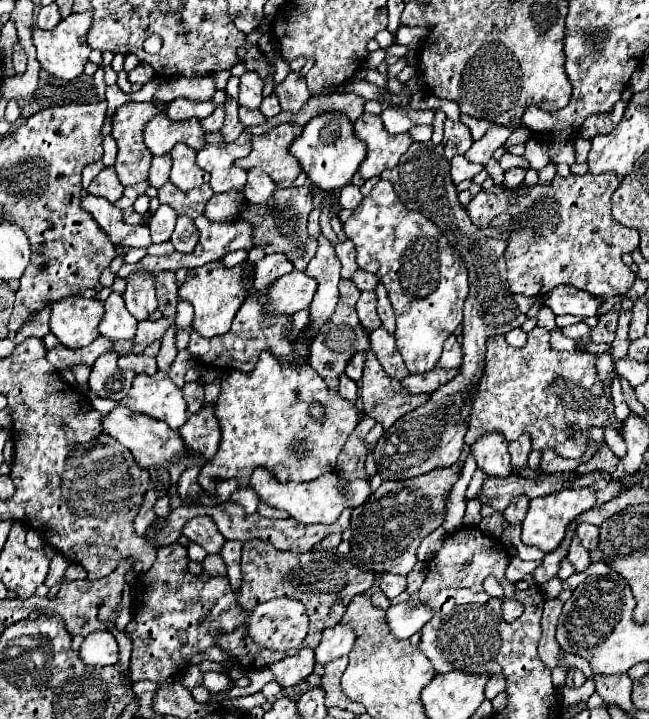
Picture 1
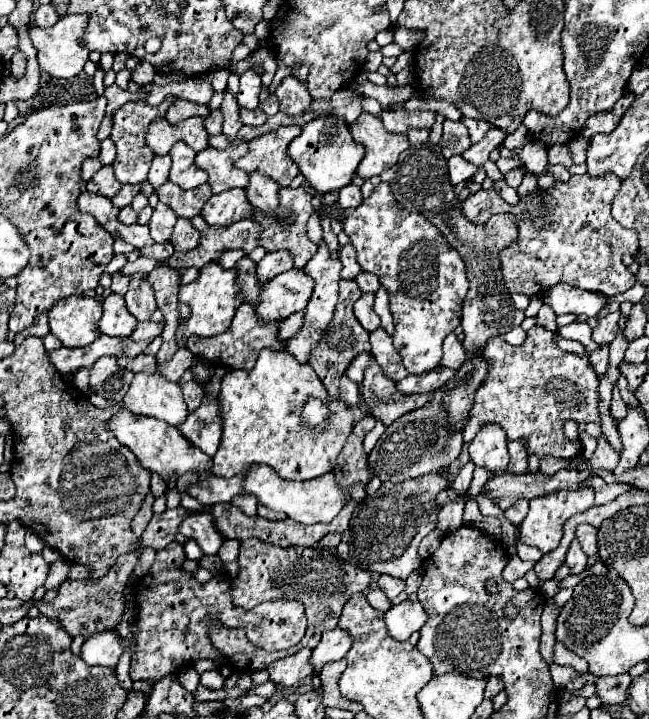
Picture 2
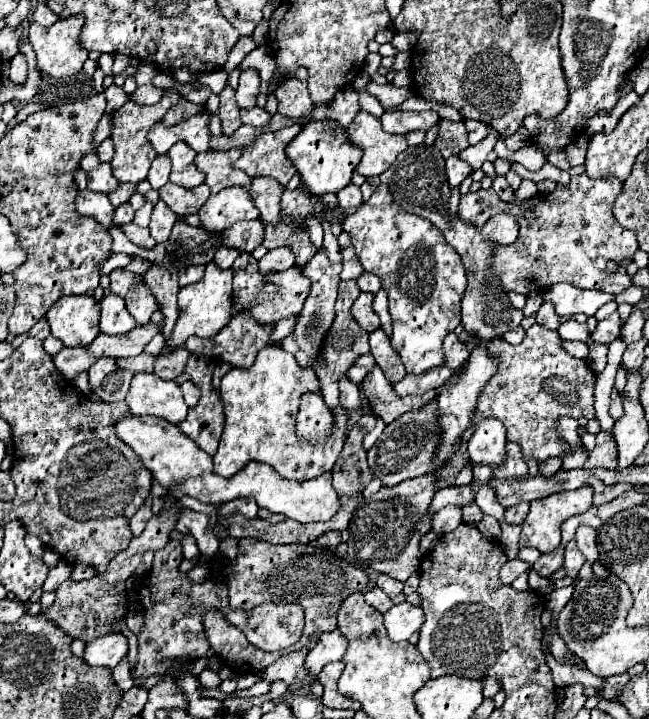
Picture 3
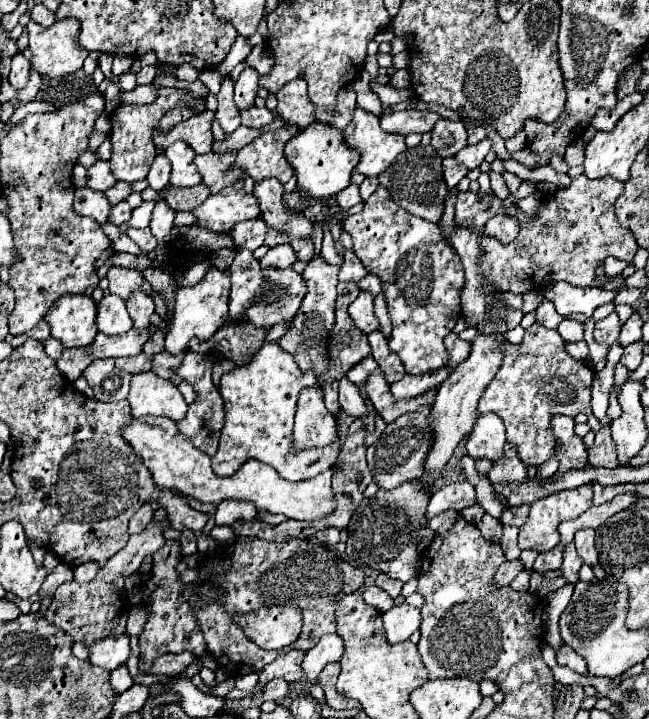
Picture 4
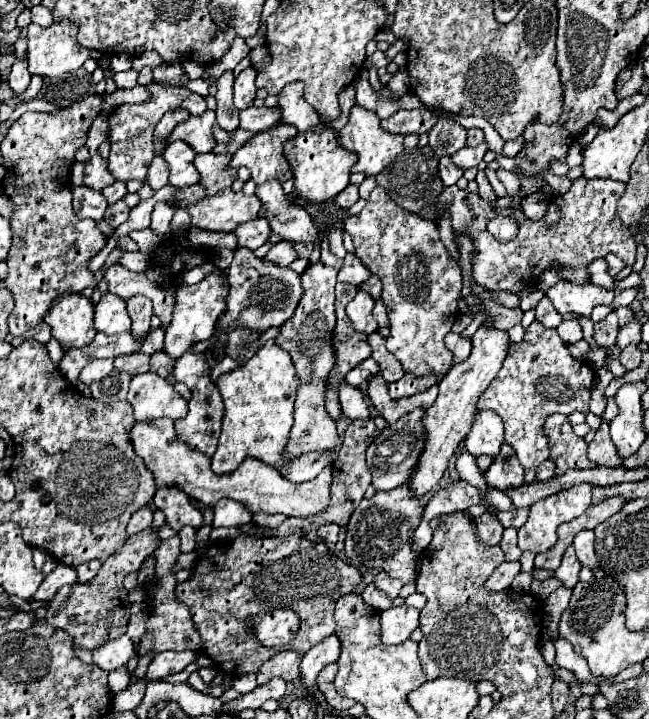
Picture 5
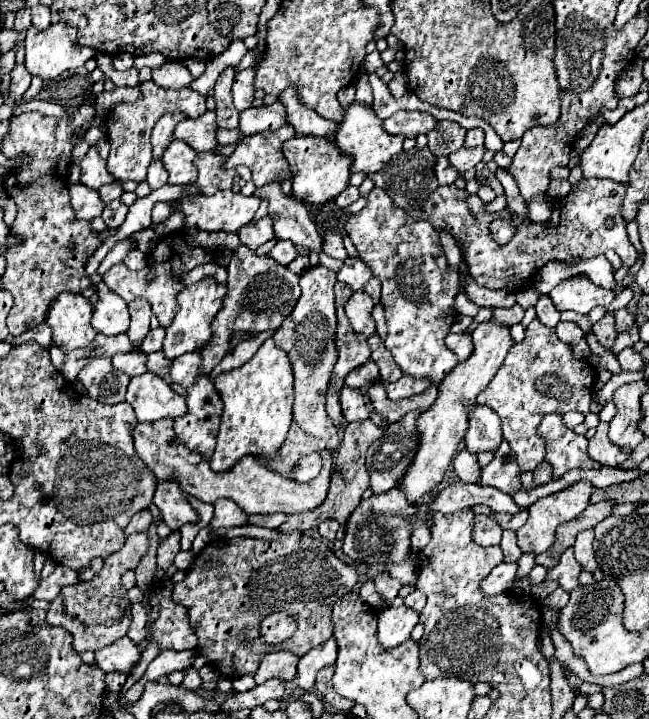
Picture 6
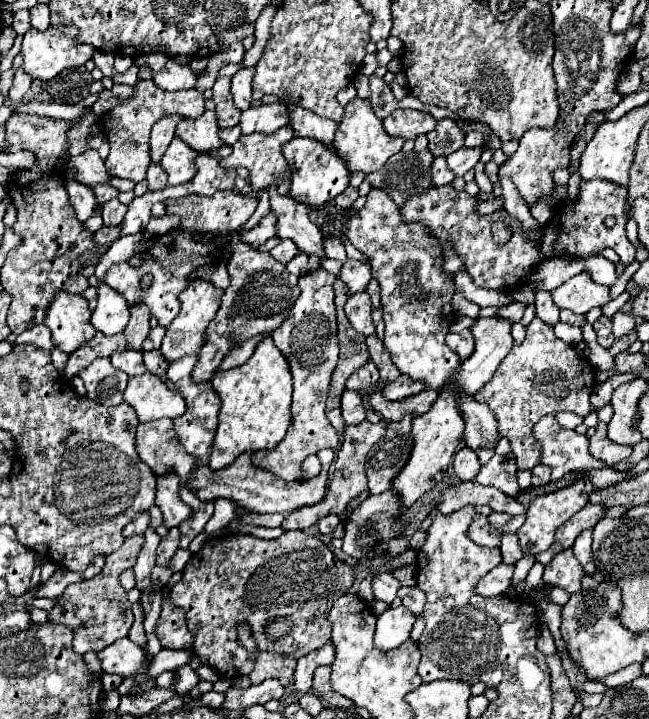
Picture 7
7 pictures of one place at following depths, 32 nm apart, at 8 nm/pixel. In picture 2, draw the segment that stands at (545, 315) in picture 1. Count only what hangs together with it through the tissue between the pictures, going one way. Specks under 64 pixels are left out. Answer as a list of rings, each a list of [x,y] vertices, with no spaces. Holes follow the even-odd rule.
[[[542,304],[540,312],[538,312],[538,316],[536,316],[538,324],[540,324],[540,326],[544,326],[546,330],[552,330],[552,332],[556,332],[556,330],[558,330],[556,318],[558,318],[558,316],[556,316],[556,312],[552,312],[552,308],[548,308],[546,304]]]

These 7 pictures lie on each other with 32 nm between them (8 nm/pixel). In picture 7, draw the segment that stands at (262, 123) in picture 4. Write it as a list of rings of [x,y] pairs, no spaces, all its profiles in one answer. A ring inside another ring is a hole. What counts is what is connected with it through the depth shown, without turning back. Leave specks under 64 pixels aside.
[[[276,102],[270,106],[258,106],[258,108],[248,108],[242,112],[240,128],[244,134],[272,134],[282,126],[288,124],[288,106],[284,102]]]

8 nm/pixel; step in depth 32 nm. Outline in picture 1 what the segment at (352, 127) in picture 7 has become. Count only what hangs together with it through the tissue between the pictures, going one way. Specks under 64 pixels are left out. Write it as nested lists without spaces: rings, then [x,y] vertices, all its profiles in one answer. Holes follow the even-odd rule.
[[[364,112],[354,122],[354,134],[366,144],[368,154],[362,160],[358,174],[364,180],[370,180],[374,176],[380,176],[386,168],[394,168],[400,160],[400,156],[408,150],[412,144],[408,134],[388,134],[380,116]]]

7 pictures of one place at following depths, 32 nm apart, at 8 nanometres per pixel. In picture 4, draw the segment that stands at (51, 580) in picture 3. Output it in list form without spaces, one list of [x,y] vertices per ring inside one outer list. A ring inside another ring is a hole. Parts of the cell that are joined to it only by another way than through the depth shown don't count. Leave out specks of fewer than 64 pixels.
[[[60,562],[44,580],[42,588],[40,588],[40,598],[44,596],[52,596],[56,592],[56,588],[64,582],[72,582],[74,580],[74,570],[70,566],[66,566],[64,562]]]

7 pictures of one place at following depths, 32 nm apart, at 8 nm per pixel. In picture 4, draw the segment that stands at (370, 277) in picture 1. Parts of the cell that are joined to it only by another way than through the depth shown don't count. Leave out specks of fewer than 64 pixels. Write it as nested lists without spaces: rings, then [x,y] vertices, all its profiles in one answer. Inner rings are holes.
[[[374,274],[362,278],[362,280],[358,282],[358,286],[360,286],[360,290],[368,290],[368,292],[374,294],[374,296],[378,296],[378,294],[382,292],[382,282],[380,282],[380,278],[374,276]]]

